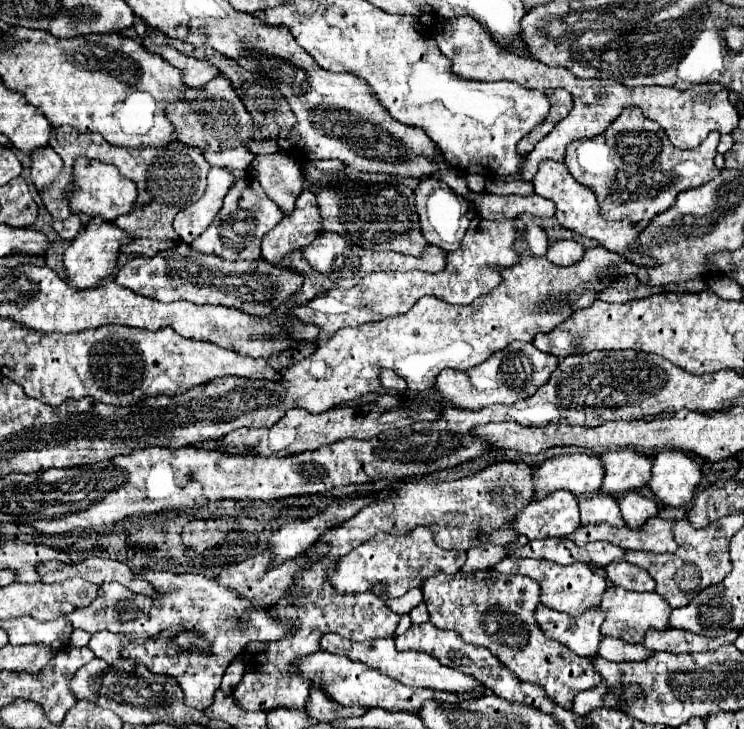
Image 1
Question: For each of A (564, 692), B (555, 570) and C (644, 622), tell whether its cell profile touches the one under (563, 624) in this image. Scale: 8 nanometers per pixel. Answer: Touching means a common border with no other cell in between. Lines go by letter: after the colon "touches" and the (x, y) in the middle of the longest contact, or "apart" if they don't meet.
A: touches (556, 639)
B: touches (564, 611)
C: touches (603, 620)

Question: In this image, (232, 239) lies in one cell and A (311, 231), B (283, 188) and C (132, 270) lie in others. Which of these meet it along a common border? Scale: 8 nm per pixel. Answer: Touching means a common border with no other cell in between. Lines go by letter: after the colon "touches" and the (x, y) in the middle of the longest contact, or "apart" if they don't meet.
A: touches (265, 235)
B: touches (265, 192)
C: touches (222, 257)

